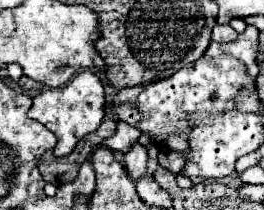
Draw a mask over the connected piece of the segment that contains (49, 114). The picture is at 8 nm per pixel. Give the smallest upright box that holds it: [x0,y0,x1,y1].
[29,71,105,157]

